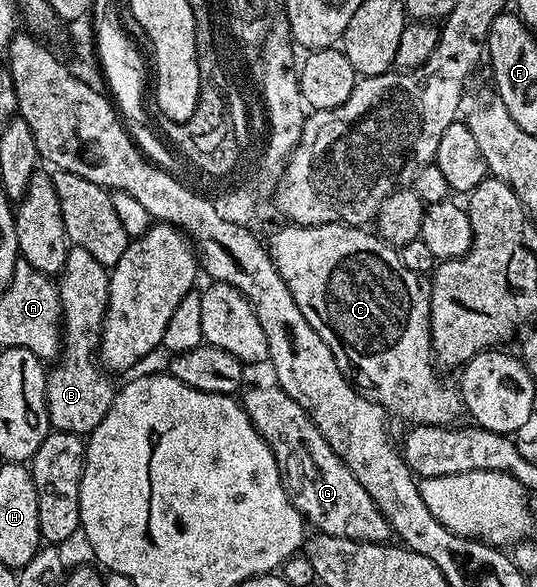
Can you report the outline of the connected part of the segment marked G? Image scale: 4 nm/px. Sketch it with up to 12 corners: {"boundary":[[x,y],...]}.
{"boundary":[[276,384],[241,405],[316,532],[388,542],[371,495]]}

